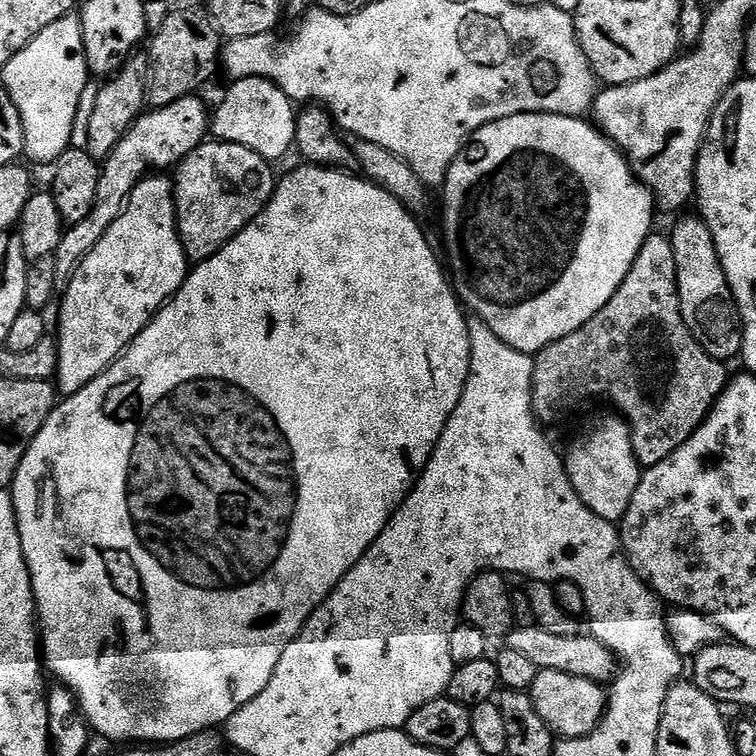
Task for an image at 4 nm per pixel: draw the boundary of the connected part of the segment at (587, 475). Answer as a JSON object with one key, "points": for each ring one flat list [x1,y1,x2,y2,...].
{"points":[[619,414,611,415,602,417,589,432,582,433,563,461,580,501,603,520,620,522,634,498,634,490,638,490,642,465,636,461,628,423]]}

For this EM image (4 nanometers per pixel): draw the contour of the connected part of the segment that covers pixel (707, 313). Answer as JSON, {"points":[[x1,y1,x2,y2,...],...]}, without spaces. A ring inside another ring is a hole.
{"points":[[699,215,679,217,676,229,670,232,674,262,678,270,678,294,680,309,686,326,694,338,710,355,721,362,729,362,741,355,744,347,744,333,740,313,736,311,736,297,732,295,726,274,720,265,718,250,712,241,708,223],[704,264,704,273,700,267],[712,280,712,292,700,283,708,284]]}

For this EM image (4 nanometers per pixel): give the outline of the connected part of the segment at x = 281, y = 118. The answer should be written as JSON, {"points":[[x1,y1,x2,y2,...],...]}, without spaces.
{"points":[[260,76,233,81,217,112,210,130,220,142,244,145,269,162,277,162,295,145,297,111,293,101,272,80]]}

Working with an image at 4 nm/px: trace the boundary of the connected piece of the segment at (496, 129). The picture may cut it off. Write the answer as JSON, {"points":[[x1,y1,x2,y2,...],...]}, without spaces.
{"points":[[523,112,514,114,510,118,502,118,498,122,490,122,482,126,470,137,461,148,454,162,448,167,444,175,442,193,444,192,444,244,448,247,446,264,450,269,450,283,463,307,475,319,481,320,502,342,506,342,514,350,535,354,546,346,558,342,558,338,566,338,574,334,622,286,638,250,653,235,652,212,654,201,651,192,632,175,627,160,624,159,619,148,587,119,579,116,555,116,545,112]]}

